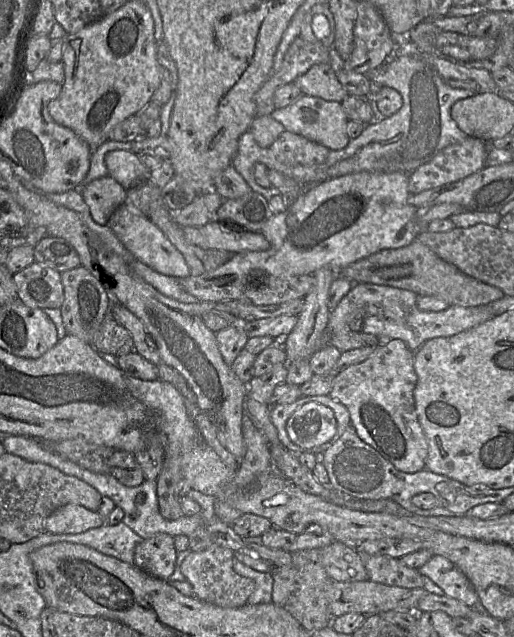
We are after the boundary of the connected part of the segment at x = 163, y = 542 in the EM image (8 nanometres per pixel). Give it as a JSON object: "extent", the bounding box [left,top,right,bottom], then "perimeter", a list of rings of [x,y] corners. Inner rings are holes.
{"extent":[133,533,177,580],"perimeter":[[[157,533],[136,545],[133,564],[152,576],[168,580],[176,569],[177,556],[174,536]]]}

